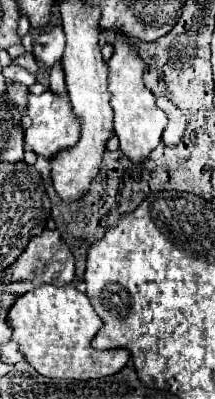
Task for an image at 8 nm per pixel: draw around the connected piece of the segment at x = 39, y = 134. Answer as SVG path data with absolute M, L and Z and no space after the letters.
M45 90L43 94L35 96L29 94L29 104L27 104L27 114L33 120L33 126L25 130L25 148L33 150L39 156L53 158L59 150L71 148L79 142L79 132L81 132L81 120L73 116L73 106L67 98L67 94L53 94L51 90Z

